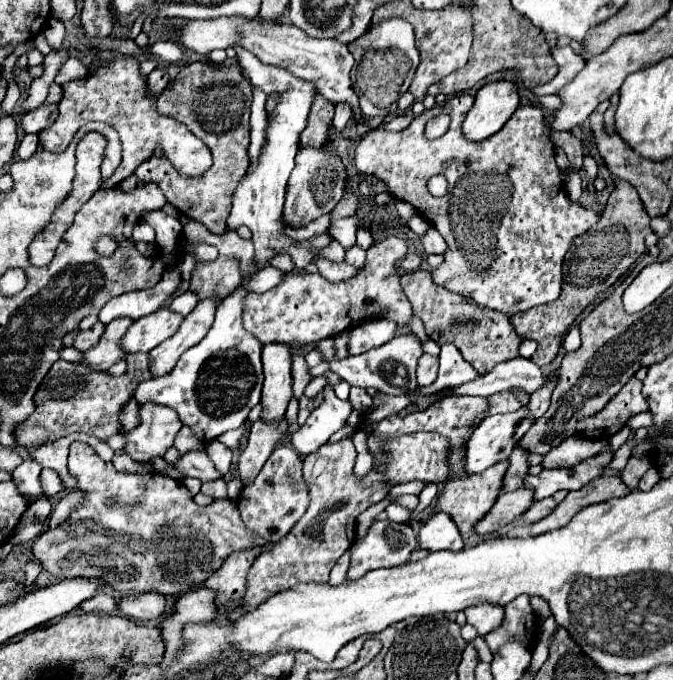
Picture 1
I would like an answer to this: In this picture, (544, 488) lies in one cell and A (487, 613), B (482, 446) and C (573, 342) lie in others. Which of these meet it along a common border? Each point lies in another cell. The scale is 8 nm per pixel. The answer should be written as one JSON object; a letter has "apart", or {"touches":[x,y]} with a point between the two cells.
{"A":"apart","B":"apart","C":"apart"}

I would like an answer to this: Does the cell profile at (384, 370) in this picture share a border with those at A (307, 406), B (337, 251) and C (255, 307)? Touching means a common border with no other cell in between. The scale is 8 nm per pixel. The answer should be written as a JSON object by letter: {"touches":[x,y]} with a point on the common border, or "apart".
{"A":"apart","B":"apart","C":{"touches":[322,338]}}

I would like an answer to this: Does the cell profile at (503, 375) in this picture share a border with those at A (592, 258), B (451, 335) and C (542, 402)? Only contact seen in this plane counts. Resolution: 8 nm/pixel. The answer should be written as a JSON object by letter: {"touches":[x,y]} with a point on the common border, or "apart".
{"A":{"touches":[534,363]},"B":{"touches":[498,364]},"C":{"touches":[541,386]}}

